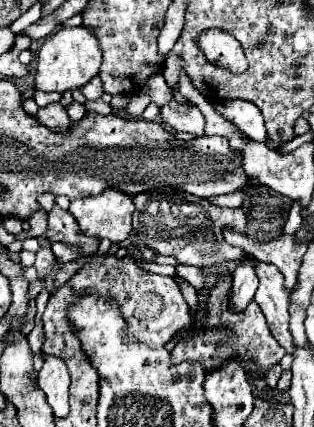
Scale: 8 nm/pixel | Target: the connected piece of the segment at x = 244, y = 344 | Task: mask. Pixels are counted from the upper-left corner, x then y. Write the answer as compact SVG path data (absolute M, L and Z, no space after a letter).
M224 276L218 282L218 286L210 290L210 298L208 298L210 314L208 314L208 320L206 320L204 328L200 330L200 334L198 332L190 334L190 338L176 344L176 348L172 350L172 356L174 356L172 362L174 364L182 362L182 360L200 362L200 364L204 364L204 370L212 370L212 368L218 368L220 364L224 364L224 360L230 360L232 356L238 356L244 362L246 374L250 374L254 378L254 384L258 388L266 388L266 382L262 382L256 376L256 366L270 368L272 364L280 362L286 352L284 352L284 348L280 348L280 344L270 334L266 318L264 318L264 314L262 314L262 310L256 302L248 304L248 308L240 314L232 314L232 312L228 312L228 308L224 308L224 304L228 302L230 286L232 286L230 278Z

